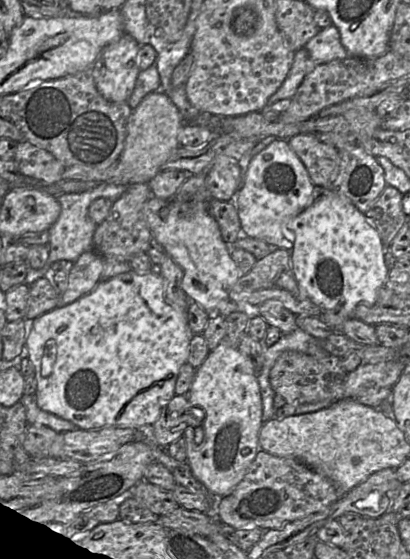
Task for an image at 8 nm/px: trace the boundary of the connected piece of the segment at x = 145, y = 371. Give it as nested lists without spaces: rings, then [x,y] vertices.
[[[154,267],[154,271],[146,275],[133,272],[121,273],[107,281],[99,282],[95,288],[78,300],[66,306],[59,306],[44,313],[29,325],[26,336],[25,356],[34,368],[36,391],[34,393],[40,409],[52,413],[62,419],[70,421],[78,429],[93,430],[102,428],[130,428],[134,430],[149,430],[157,421],[163,409],[175,396],[174,389],[181,366],[186,362],[189,354],[189,344],[193,337],[186,315],[176,311],[166,301],[164,285],[161,276]]]

